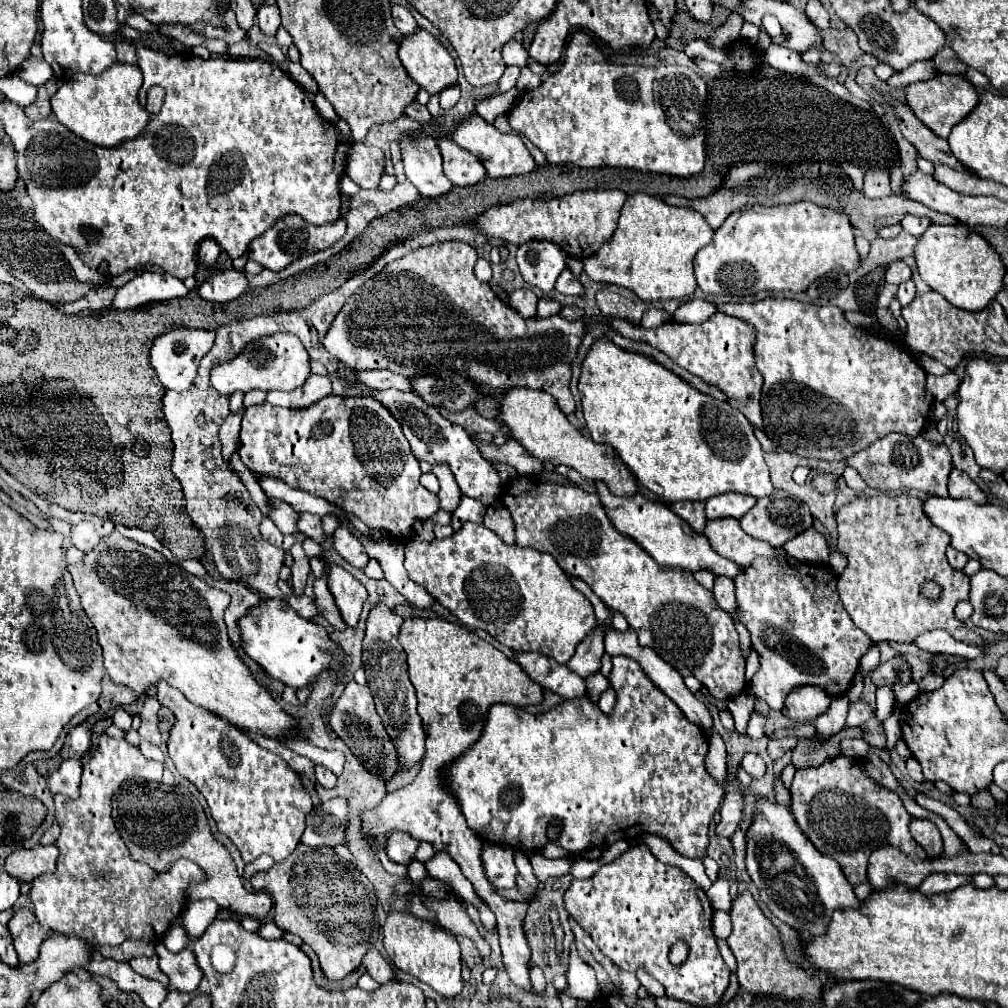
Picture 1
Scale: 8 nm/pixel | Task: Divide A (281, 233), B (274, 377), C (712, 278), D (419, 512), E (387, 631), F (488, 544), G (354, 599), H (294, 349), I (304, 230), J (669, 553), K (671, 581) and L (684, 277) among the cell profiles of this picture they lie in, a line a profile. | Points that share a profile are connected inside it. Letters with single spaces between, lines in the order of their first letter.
A I
B H
C
D
E
F
G
J
K
L

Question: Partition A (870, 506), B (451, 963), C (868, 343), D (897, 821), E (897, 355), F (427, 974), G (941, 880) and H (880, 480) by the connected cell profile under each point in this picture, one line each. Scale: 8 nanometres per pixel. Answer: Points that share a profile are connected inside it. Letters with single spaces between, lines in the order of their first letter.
A
B F
C E
D
G
H

